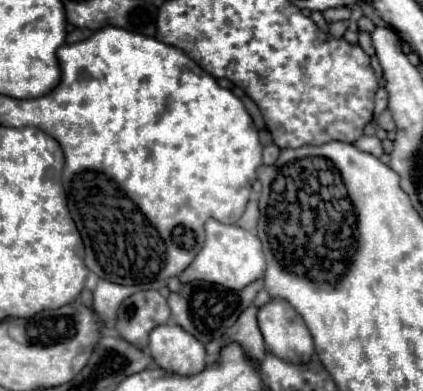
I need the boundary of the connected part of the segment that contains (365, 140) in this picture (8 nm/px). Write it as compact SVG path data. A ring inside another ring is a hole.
M361 136L357 142L353 142L359 150L363 152L369 152L373 156L381 156L383 154L383 146L381 146L381 140L377 136Z

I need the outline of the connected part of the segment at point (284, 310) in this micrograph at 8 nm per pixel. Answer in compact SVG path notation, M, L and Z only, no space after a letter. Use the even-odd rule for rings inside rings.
M271 300L259 308L259 328L267 348L285 362L309 364L313 358L313 340L303 318L285 302Z

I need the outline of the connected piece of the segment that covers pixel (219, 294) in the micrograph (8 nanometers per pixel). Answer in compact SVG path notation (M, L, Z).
M255 280L253 284L249 284L247 288L243 288L239 292L227 290L227 288L211 284L211 282L187 282L181 286L179 292L171 292L167 298L169 308L171 308L171 322L183 326L189 334L199 338L199 342L207 344L209 340L219 338L231 326L231 320L235 324L239 314L247 306L251 306L253 298L257 296L257 292L261 288L263 288L263 280Z

